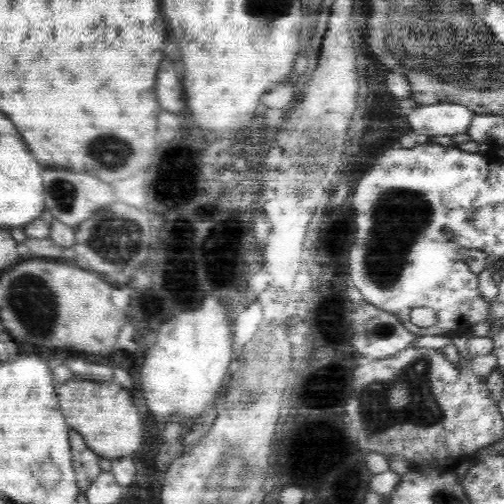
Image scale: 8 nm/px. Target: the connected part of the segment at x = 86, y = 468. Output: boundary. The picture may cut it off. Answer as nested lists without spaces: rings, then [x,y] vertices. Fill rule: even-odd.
[[[75,430],[69,432],[71,453],[73,456],[72,466],[74,467],[77,485],[84,492],[92,481],[102,472],[98,460],[100,457],[94,452],[84,440],[84,437]]]

